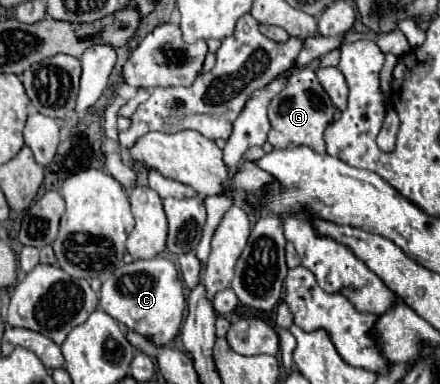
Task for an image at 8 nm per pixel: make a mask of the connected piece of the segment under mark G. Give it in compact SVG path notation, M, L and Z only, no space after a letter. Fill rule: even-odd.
M298 68L286 82L286 86L270 100L268 104L268 118L270 118L270 132L268 142L274 148L294 148L294 146L308 146L314 148L318 154L326 154L324 130L332 122L334 104L326 96L322 84L316 78L312 68Z

